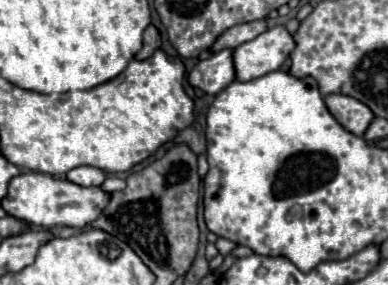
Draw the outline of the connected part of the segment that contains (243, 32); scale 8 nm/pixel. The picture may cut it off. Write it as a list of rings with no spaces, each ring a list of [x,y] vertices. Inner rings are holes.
[[[254,20],[254,22],[246,22],[246,24],[236,24],[230,30],[222,32],[216,42],[210,46],[210,52],[220,52],[224,48],[234,50],[236,46],[256,38],[258,34],[262,34],[266,30],[266,20]]]

